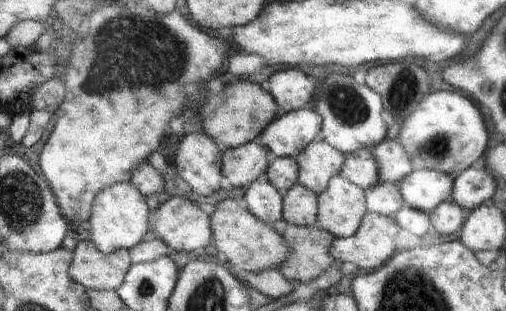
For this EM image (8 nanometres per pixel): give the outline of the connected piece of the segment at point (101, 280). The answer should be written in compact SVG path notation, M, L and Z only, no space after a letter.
M92 241L78 242L73 252L71 278L88 290L121 289L133 266L127 250L105 255Z

